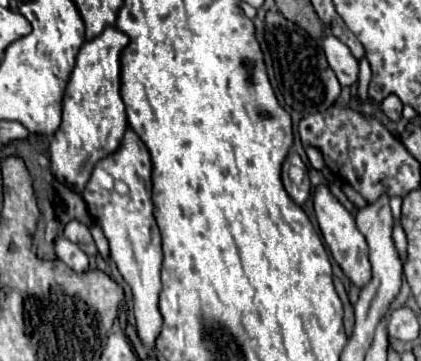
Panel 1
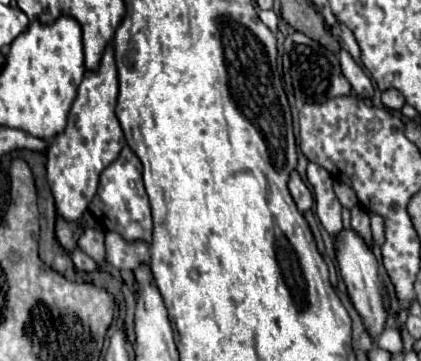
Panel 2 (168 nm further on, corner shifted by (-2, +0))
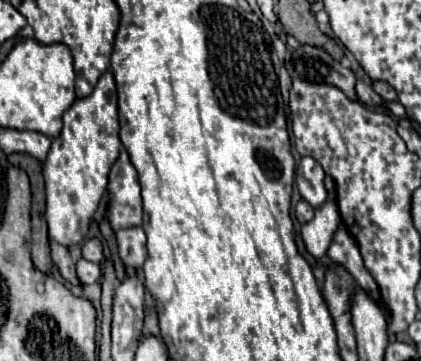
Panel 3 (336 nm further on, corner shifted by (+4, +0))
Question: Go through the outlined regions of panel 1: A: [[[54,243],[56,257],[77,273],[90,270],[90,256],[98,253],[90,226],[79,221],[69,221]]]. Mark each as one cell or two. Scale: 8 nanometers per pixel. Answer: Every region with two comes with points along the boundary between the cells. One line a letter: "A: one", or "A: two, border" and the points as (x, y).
A: two, border (61, 235), (72, 241), (89, 256)

